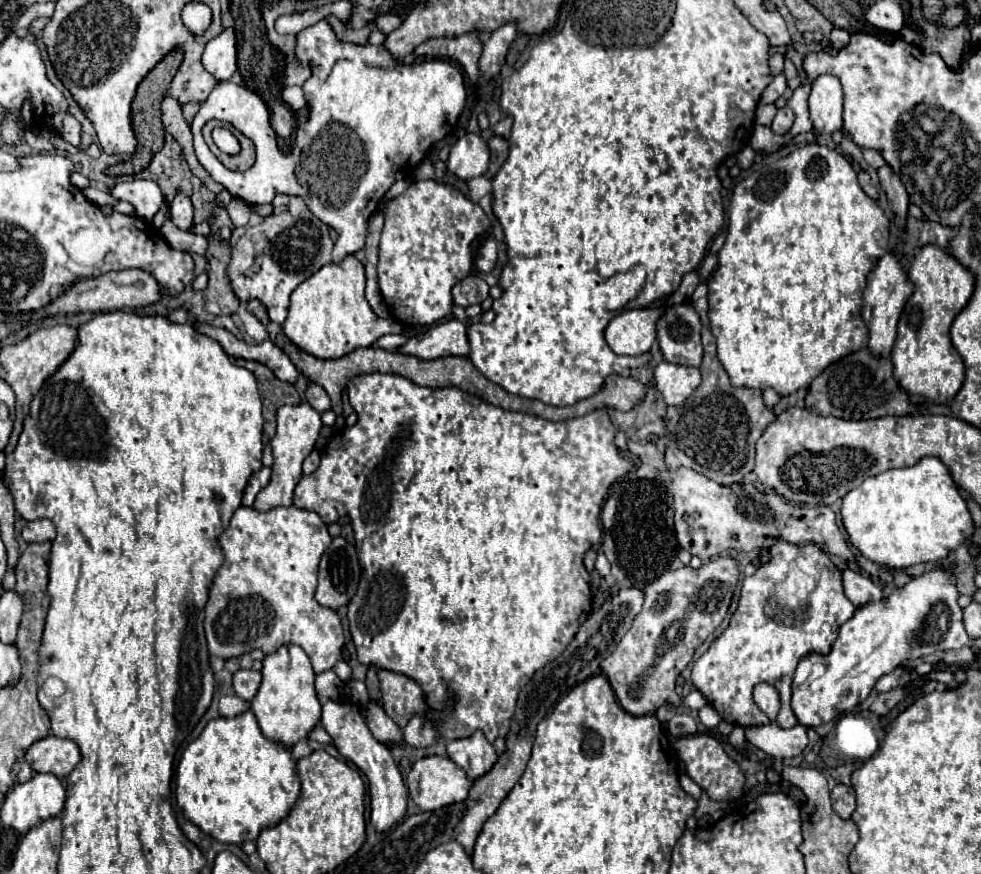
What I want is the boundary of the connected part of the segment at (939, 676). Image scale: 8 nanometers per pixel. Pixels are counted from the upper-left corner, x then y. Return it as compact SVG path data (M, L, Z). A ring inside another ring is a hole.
M933 670L928 678L931 680L937 680L938 682L944 682L946 684L946 688L956 688L958 686L958 682L954 680L954 674L949 671L941 671L941 670Z

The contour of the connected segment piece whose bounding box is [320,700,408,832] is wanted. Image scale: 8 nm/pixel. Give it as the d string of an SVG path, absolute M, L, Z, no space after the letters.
M324 702L322 706L322 720L320 724L326 728L326 732L332 736L334 746L338 752L346 758L352 760L368 778L368 790L371 798L370 823L378 832L386 832L392 826L396 826L404 814L406 814L406 802L408 802L408 790L404 786L402 774L398 766L394 764L394 758L386 746L382 746L370 732L368 726L364 724L364 716L358 706L350 702Z

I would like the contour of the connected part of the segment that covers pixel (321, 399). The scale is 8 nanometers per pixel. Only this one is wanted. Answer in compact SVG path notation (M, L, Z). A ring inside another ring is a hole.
M318 384L308 386L308 390L306 390L306 400L308 400L308 404L310 404L312 408L316 408L318 412L326 412L326 410L332 408L330 396L328 396L326 390L324 390L322 386L318 386Z

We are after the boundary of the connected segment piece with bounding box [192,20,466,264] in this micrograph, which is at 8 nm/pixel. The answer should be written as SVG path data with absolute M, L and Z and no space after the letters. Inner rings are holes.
M320 20L314 26L304 28L296 36L296 58L302 66L310 66L312 70L312 76L304 82L304 96L310 106L310 116L298 128L296 148L290 154L282 154L276 144L276 132L270 126L270 112L264 100L256 92L234 82L228 82L228 100L206 100L200 106L192 122L194 150L198 162L212 174L212 178L220 182L234 198L240 198L250 206L272 204L276 194L304 196L306 206L312 210L312 214L338 232L338 240L332 250L332 262L338 264L348 254L354 254L364 248L368 226L366 222L376 212L378 202L382 200L386 190L398 178L410 176L414 168L422 162L430 146L442 140L458 122L458 116L466 102L464 74L458 66L454 66L448 60L432 58L416 64L400 64L384 46L372 46L368 42L366 44L342 42L338 40L328 20ZM212 118L234 124L254 142L256 164L250 170L232 172L224 168L220 160L210 152L208 144L202 138L202 126Z

